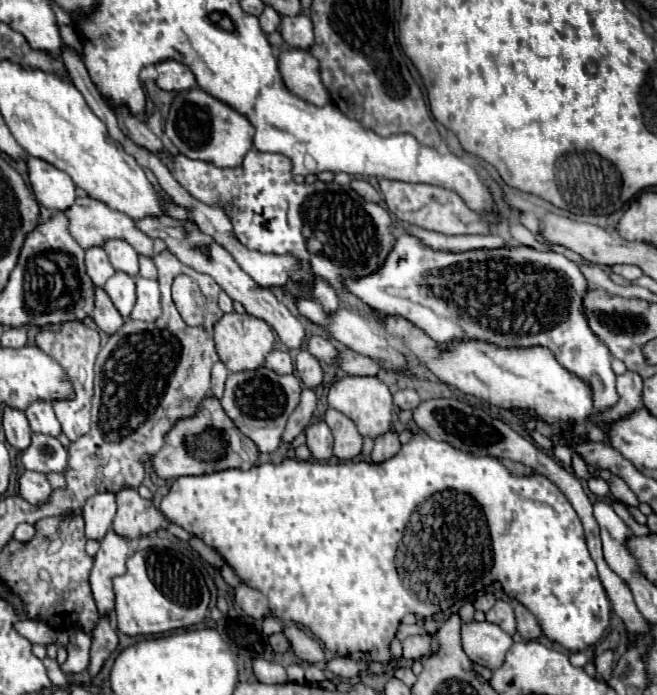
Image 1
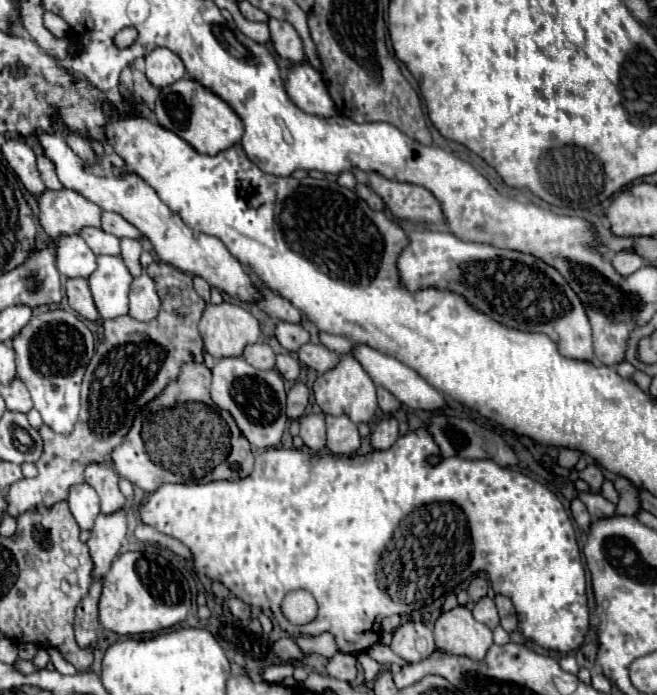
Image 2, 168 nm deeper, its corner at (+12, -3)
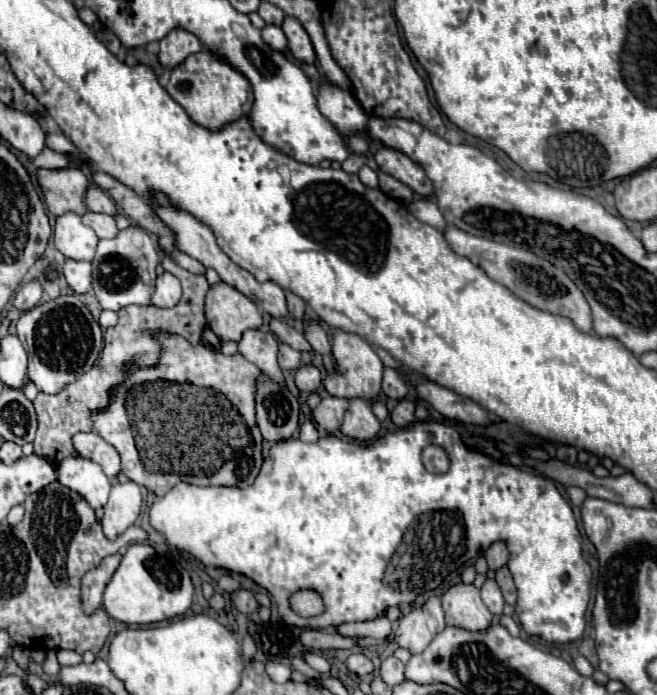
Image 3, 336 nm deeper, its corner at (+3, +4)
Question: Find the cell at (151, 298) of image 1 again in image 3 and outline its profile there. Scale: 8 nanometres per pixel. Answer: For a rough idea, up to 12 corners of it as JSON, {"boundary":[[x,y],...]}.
{"boundary":[[175,275],[157,277],[155,307],[173,307],[181,299],[181,283]]}

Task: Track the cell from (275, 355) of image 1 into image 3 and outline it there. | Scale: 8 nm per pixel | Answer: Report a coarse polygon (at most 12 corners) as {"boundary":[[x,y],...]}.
{"boundary":[[245,331],[239,353],[269,379],[285,383],[271,331]]}

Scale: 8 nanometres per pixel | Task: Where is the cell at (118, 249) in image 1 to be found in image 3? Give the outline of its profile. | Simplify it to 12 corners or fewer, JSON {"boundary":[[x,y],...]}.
{"boundary":[[83,213],[89,225],[99,239],[117,235],[115,219],[105,213]]}

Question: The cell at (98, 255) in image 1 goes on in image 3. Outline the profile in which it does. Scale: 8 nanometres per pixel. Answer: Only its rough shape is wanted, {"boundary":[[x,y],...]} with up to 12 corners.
{"boundary":[[77,213],[57,217],[55,247],[93,261],[99,239]]}

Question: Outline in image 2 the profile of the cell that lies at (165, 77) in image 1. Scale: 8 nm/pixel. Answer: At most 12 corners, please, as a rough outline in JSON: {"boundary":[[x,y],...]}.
{"boundary":[[168,48],[146,56],[146,78],[166,88],[184,78],[182,60]]}

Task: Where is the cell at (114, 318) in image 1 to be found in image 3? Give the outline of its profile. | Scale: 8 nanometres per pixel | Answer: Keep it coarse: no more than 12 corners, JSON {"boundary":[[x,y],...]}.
{"boundary":[[65,259],[63,275],[75,293],[91,289],[91,263]]}

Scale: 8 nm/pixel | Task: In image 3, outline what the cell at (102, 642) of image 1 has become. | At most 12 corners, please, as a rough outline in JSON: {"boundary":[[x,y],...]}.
{"boundary":[[119,553],[105,557],[85,573],[81,601],[85,613],[101,605],[113,577]]}

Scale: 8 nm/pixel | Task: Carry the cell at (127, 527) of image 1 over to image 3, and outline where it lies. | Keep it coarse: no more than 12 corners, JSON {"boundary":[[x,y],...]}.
{"boundary":[[95,431],[75,433],[73,447],[115,481],[119,453]]}

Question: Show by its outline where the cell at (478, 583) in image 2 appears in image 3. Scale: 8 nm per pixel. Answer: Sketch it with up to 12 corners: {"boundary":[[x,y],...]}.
{"boundary":[[495,541],[485,553],[489,569],[507,563],[505,541]]}

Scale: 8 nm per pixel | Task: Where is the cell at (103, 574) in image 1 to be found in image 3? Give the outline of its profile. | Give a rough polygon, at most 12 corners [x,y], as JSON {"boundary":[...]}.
{"boundary":[[113,483],[103,531],[109,539],[133,525],[141,511],[137,483]]}

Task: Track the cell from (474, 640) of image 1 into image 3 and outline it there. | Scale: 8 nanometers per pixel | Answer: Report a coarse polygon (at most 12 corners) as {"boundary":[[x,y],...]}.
{"boundary":[[471,583],[443,593],[447,625],[483,631],[493,615]]}

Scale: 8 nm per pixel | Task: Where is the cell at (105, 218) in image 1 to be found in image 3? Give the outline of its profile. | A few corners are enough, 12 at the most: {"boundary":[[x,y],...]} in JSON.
{"boundary":[[37,169],[53,215],[83,215],[89,179],[81,169]]}

